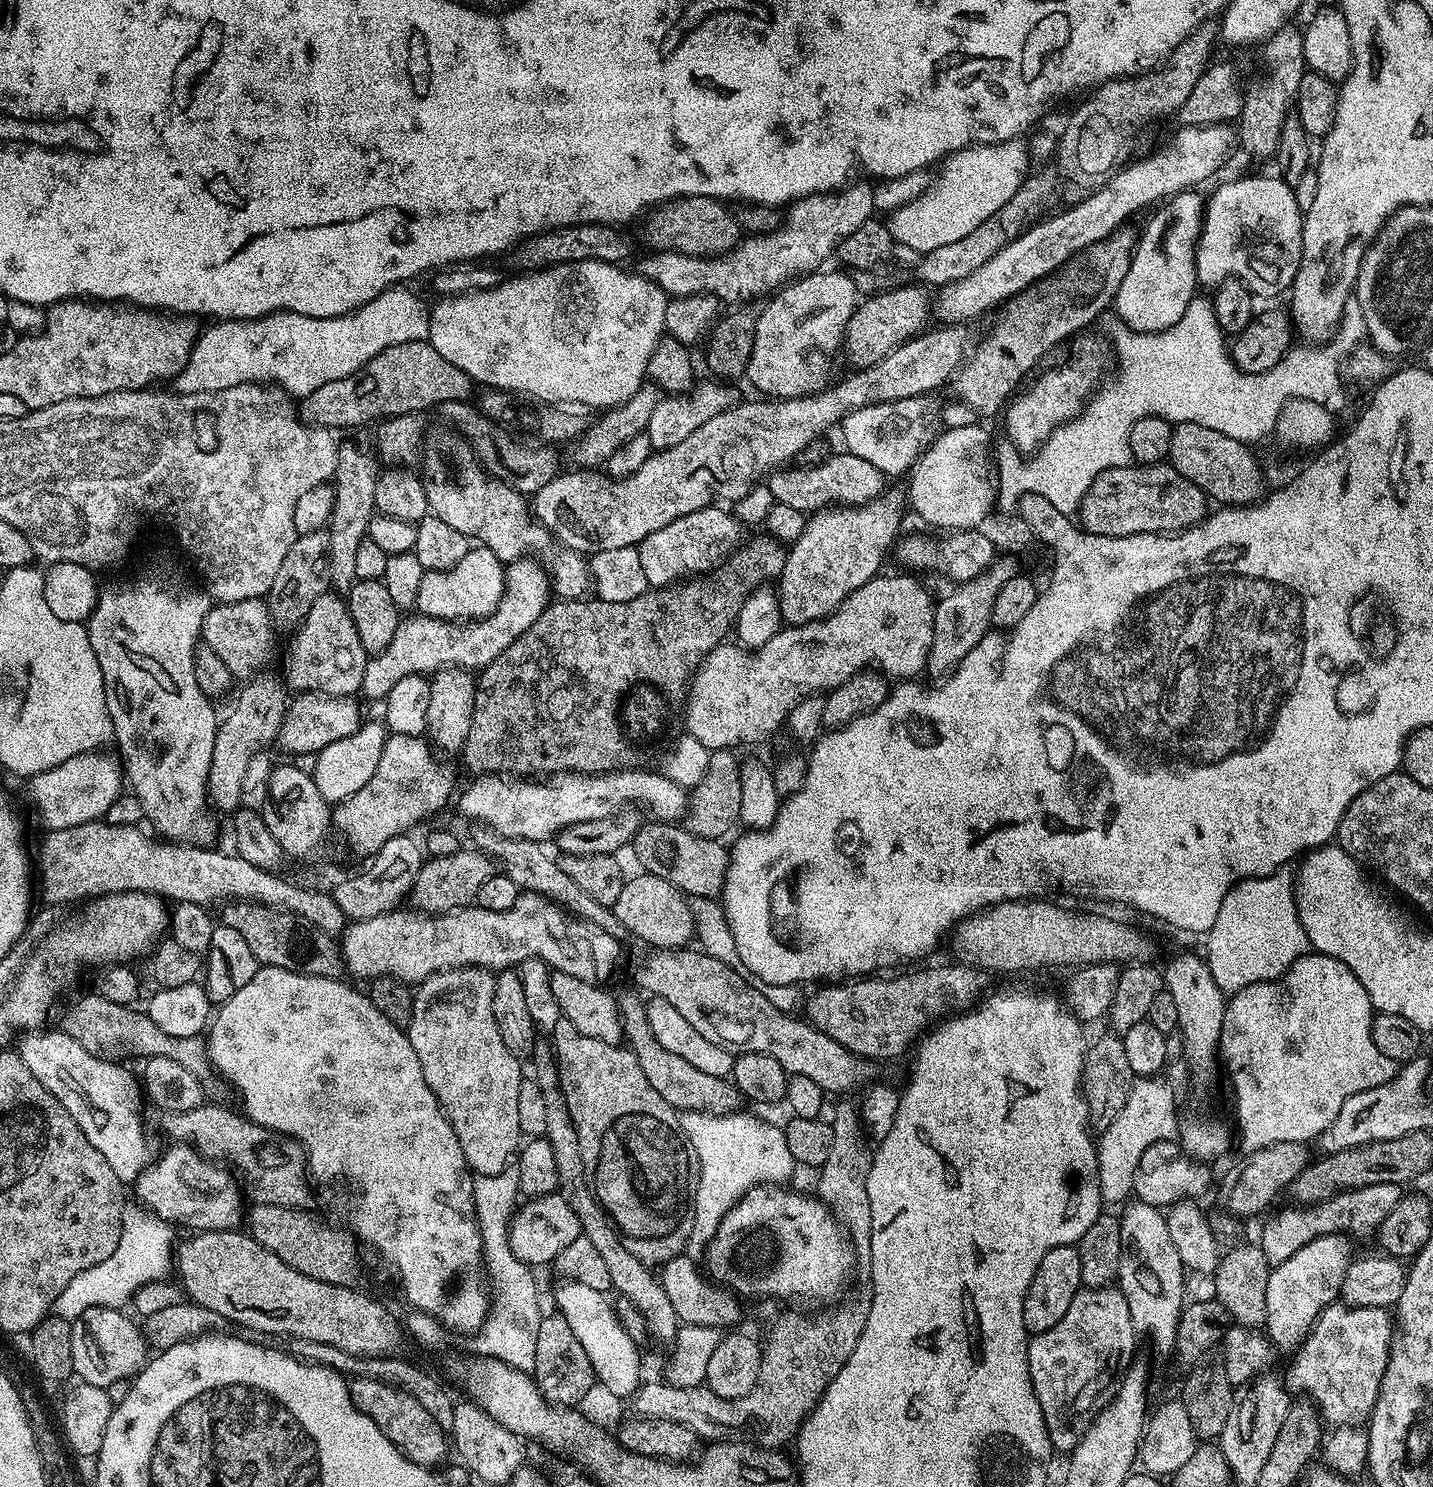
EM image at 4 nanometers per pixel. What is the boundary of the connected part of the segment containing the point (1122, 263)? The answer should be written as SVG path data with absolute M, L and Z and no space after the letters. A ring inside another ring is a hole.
M1121 226L1105 240L1091 244L1078 262L1069 263L1048 279L1031 284L999 309L1000 317L981 338L976 353L965 359L954 377L956 392L960 395L957 397L963 403L969 404L981 417L992 416L996 411L997 415L1025 383L1024 375L1047 352L1054 351L1063 340L1071 341L1077 334L1091 329L1088 327L1107 308L1109 311L1137 244L1137 229L1128 227Z

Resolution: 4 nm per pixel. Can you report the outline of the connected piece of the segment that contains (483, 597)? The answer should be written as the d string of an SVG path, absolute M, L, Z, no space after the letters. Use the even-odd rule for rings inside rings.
M483 546L469 547L467 554L453 568L425 571L418 585L415 611L421 616L453 622L468 622L473 618L489 616L504 593L505 571L505 565L490 549Z

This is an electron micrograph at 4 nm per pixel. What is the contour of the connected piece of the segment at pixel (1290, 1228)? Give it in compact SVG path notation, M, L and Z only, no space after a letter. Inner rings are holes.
M1375 1184L1365 1188L1337 1191L1335 1196L1322 1201L1321 1204L1284 1208L1277 1216L1270 1217L1260 1232L1258 1243L1262 1254L1266 1254L1269 1265L1275 1266L1286 1262L1290 1254L1302 1250L1306 1242L1314 1242L1314 1238L1319 1236L1335 1232L1351 1234L1353 1237L1368 1236L1371 1232L1373 1235L1386 1218L1386 1214L1390 1214L1392 1207L1400 1200L1401 1195L1402 1188L1399 1184Z

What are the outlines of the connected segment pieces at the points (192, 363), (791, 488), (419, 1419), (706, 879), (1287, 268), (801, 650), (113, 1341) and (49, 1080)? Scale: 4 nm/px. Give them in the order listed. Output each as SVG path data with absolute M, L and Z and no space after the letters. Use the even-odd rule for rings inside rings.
M393 286L387 288L382 294L378 294L378 298L366 302L361 308L356 308L352 312L346 313L345 316L335 316L334 318L310 318L306 314L298 314L297 312L271 312L270 315L259 316L256 320L226 320L209 323L212 325L209 328L205 327L201 331L199 338L196 339L196 345L190 350L190 358L186 362L186 366L174 377L174 383L176 383L174 384L175 391L198 394L199 392L213 392L214 390L230 390L230 386L262 384L265 386L279 386L293 398L303 398L314 394L314 390L318 390L318 386L326 386L326 382L338 382L338 378L346 378L350 374L354 374L363 364L370 362L370 358L374 358L382 350L386 350L390 346L398 346L398 342L427 340L429 309L426 307L426 304L424 308L423 302L416 300L415 294L408 288L410 287Z
M840 450L840 453L837 451L813 468L788 466L783 470L773 471L766 483L775 503L811 514L819 512L821 508L869 504L885 491L886 477L878 470L878 466L870 466L870 462L865 462L854 453Z
M358 1376L348 1380L348 1393L356 1409L369 1416L374 1426L378 1426L378 1430L390 1438L392 1445L415 1464L439 1465L439 1460L448 1450L450 1452L450 1440L446 1432L439 1428L421 1402L404 1389L374 1377Z
M676 822L645 823L636 833L634 841L636 860L641 864L639 867L658 878L666 878L666 882L680 889L688 898L693 896L716 898L723 893L730 852L722 845L720 840L695 836L687 827Z
M1279 175L1244 176L1241 180L1228 180L1206 200L1204 220L1196 242L1196 278L1208 290L1215 289L1228 276L1238 278L1257 297L1276 296L1280 291L1291 289L1292 280L1302 258L1301 213L1293 185Z
M878 574L845 600L823 620L809 624L781 627L780 632L749 655L744 648L725 642L710 650L697 666L688 686L688 699L682 713L687 735L693 736L709 750L735 749L736 744L760 744L785 727L790 710L807 696L827 693L865 670L879 670L896 682L908 682L928 666L934 630L934 596L920 588L915 575L884 576Z
M119 1307L88 1308L81 1316L71 1321L71 1325L72 1370L83 1383L107 1388L118 1379L135 1377L144 1367L150 1352L150 1344L141 1325L137 1322L135 1324Z
M28 1030L18 1045L22 1062L30 1066L30 1074L66 1106L70 1118L78 1122L82 1134L98 1149L98 1154L110 1162L114 1174L121 1182L135 1182L140 1171L155 1161L158 1152L152 1149L152 1140L144 1129L140 1117L140 1104L136 1101L138 1084L122 1064L115 1060L104 1060L90 1054L70 1034L59 1030Z

